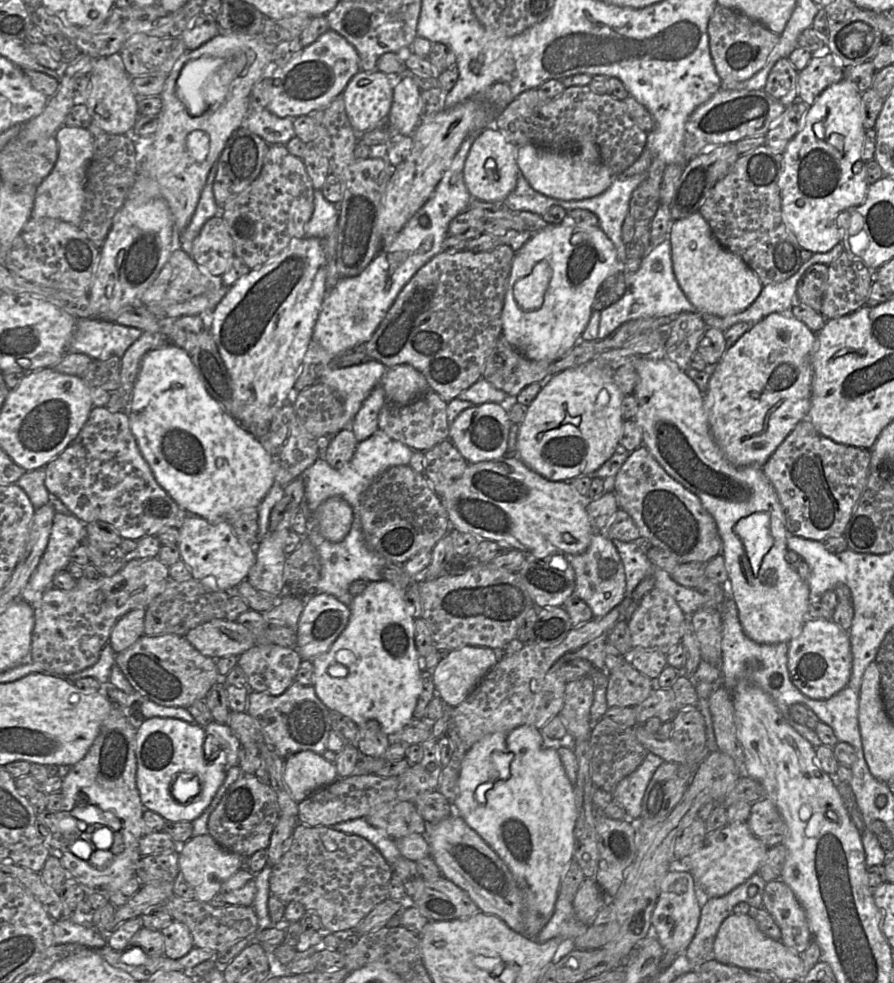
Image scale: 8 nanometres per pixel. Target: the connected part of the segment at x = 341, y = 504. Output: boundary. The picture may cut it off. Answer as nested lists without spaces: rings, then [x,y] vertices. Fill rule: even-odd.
[[[338,496],[325,500],[312,515],[321,535],[330,542],[342,541],[353,522],[351,506]]]

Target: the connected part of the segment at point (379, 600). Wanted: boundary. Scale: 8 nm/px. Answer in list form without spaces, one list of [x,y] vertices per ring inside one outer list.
[[[380,580],[373,581],[360,594],[353,597],[349,606],[349,621],[342,633],[332,643],[329,650],[323,654],[316,656],[312,660],[314,667],[314,689],[317,697],[329,709],[335,710],[353,720],[358,726],[364,724],[368,720],[376,720],[379,722],[382,731],[391,735],[401,730],[414,716],[413,712],[416,707],[419,695],[422,691],[422,678],[419,667],[419,654],[415,647],[414,641],[414,618],[408,612],[404,601],[405,591],[400,586],[395,586],[389,581]]]

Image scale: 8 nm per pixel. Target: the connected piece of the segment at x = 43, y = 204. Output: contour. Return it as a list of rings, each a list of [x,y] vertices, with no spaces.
[[[66,125],[58,129],[54,138],[58,144],[57,160],[51,172],[36,189],[31,218],[54,218],[80,227],[87,169],[94,152],[94,138],[85,128]]]

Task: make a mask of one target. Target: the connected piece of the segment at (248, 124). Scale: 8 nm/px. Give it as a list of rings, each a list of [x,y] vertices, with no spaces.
[[[262,109],[251,111],[245,119],[244,126],[269,145],[286,145],[295,137],[293,119],[281,118],[268,109]]]

